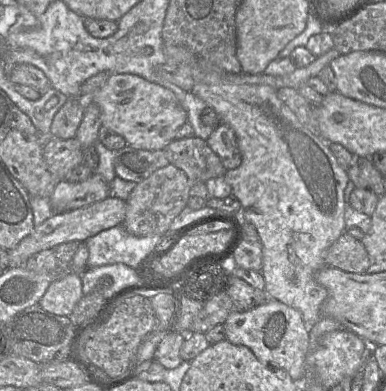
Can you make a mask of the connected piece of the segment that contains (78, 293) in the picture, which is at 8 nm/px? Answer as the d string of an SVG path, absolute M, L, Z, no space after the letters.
M72 272L53 281L38 304L49 313L69 317L83 296L82 275Z

